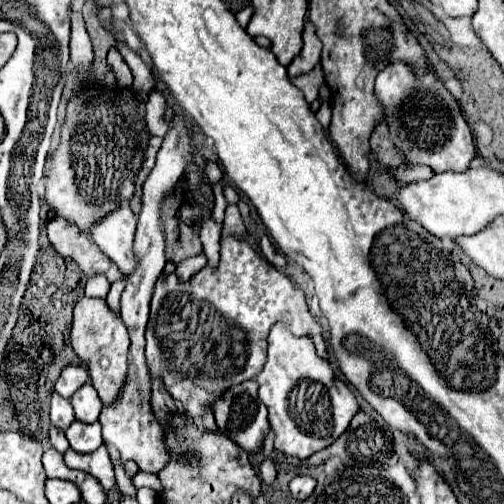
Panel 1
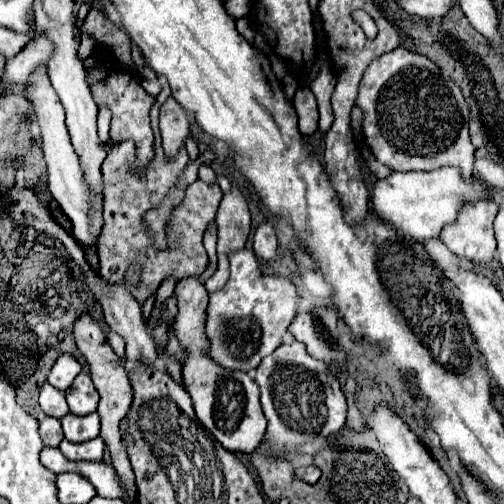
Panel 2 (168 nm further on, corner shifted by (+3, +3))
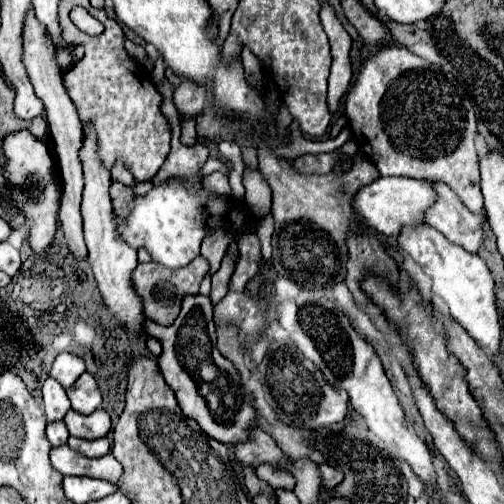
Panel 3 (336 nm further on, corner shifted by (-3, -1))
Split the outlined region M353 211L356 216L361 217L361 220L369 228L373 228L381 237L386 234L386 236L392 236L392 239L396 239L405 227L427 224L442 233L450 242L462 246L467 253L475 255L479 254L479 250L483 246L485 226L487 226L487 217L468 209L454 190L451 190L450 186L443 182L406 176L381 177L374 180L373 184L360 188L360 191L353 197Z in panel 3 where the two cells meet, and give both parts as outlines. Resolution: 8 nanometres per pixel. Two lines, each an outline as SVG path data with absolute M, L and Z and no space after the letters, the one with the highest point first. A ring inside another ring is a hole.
M406 176L381 177L355 194L353 211L381 237L386 234L396 239L403 228L426 224L427 210L436 204L436 199L438 193L433 181Z
M433 181L433 183L438 193L438 199L436 199L436 204L427 210L426 224L438 230L450 242L457 244L457 246L462 246L467 253L479 254L485 238L487 217L468 209L463 201L460 200L460 197L455 194L454 190L451 190L450 186L438 181Z

